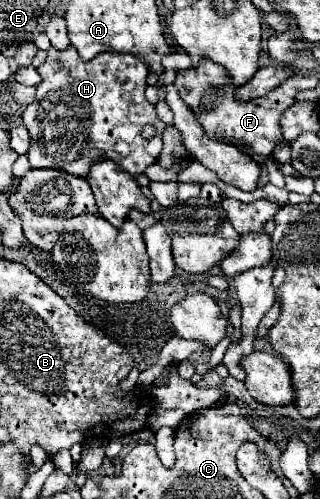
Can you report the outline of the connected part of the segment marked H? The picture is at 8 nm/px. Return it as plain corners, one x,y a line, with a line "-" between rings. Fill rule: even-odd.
50,47
48,49
48,59
38,67
38,73
42,77
42,83
36,85
36,99
30,103
22,115
22,121
30,133
30,167
52,167
52,169
62,169
74,175
86,177
90,169
90,161
98,161
98,157
110,157
114,163
118,163
122,169
126,169
132,177
144,173
144,169
152,163
156,163
160,151
162,151
162,129
166,127
158,115
154,105
146,99
144,91
148,87
146,77
148,77
148,67
142,59
136,55
118,55
118,53
102,53
94,57
92,61
84,63
82,57
74,47
68,47
64,51
-
144,125
154,125
156,135
152,139
142,137
-
116,141
126,141
130,145
130,155
122,157
114,151

